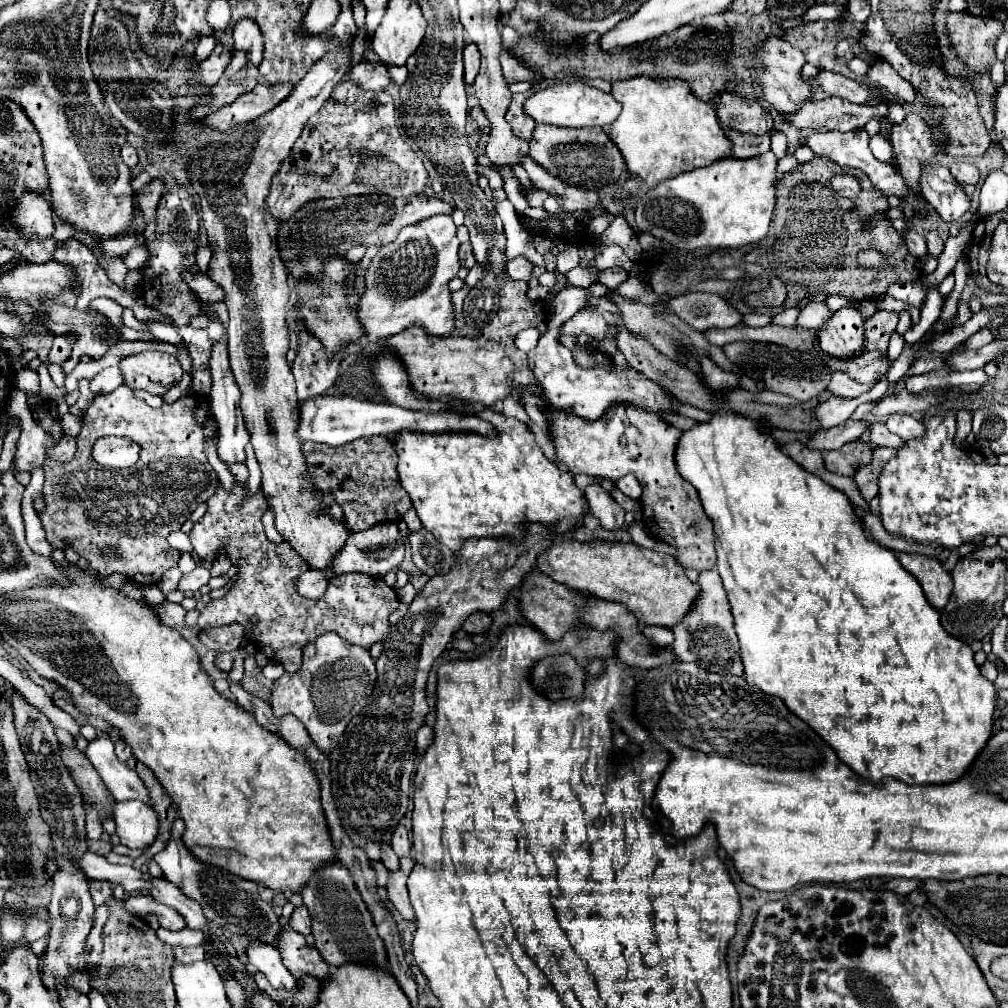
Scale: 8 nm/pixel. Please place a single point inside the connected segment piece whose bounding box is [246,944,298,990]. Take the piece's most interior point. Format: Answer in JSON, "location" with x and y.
{"location":[265,957]}

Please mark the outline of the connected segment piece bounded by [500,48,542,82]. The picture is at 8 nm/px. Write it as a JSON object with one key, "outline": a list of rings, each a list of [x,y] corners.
{"outline":[[[502,48],[500,52],[500,62],[502,62],[502,74],[508,82],[542,80],[540,76],[536,76],[536,72],[532,72],[532,68],[524,68],[524,64],[520,64],[520,60],[516,60],[516,56],[512,56],[506,48]]]}

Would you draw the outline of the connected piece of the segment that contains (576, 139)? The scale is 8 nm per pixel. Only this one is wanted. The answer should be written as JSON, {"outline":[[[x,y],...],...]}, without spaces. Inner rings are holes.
{"outline":[[[538,124],[530,140],[530,158],[566,184],[586,190],[600,190],[618,182],[624,170],[624,158],[602,128],[556,128]]]}

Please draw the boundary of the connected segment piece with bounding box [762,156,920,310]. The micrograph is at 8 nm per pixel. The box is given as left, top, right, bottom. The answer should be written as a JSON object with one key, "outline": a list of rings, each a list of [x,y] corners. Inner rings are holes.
{"outline":[[[816,156],[814,160],[786,172],[774,184],[776,208],[770,232],[762,240],[762,246],[768,252],[772,274],[778,276],[788,288],[782,310],[796,306],[802,298],[812,294],[838,294],[844,298],[874,300],[882,298],[890,284],[912,282],[920,276],[918,258],[910,256],[904,238],[880,214],[888,204],[884,192],[876,192],[870,180],[862,178],[860,182],[864,186],[864,194],[860,194],[856,200],[840,198],[830,186],[832,174],[840,170],[842,168],[838,164],[832,164],[832,160]],[[868,218],[874,222],[874,228],[862,230],[860,222]],[[862,248],[876,248],[892,254],[900,262],[900,268],[886,272],[874,272],[864,268],[860,270],[856,254]]]}

